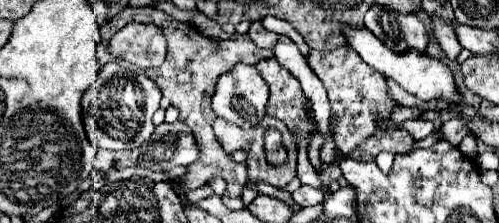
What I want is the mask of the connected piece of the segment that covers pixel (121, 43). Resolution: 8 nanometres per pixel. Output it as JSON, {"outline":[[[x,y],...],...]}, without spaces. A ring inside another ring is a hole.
{"outline":[[[129,23],[113,35],[109,51],[117,59],[123,59],[139,69],[149,69],[159,67],[159,63],[163,63],[167,43],[159,27],[151,23]]]}

